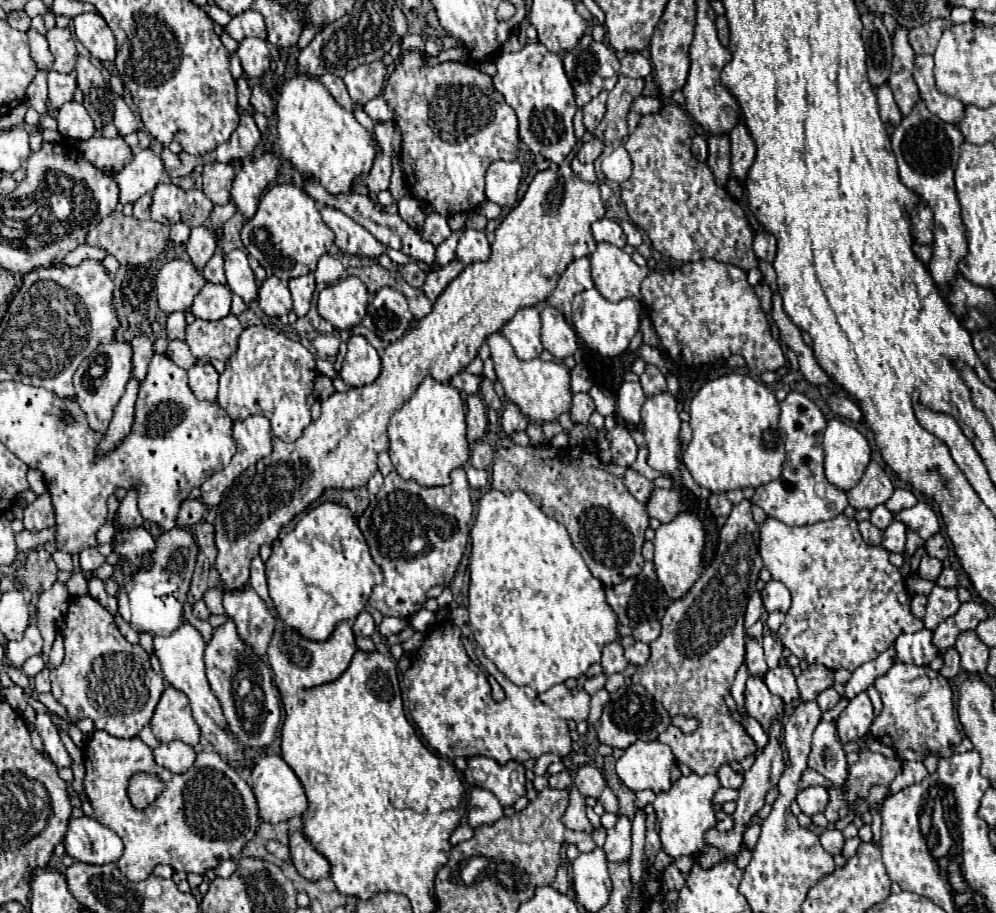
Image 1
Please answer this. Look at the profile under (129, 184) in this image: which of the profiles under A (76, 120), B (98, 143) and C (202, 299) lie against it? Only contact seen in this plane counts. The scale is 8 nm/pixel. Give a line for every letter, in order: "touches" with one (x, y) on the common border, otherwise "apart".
A: apart
B: touches (124, 165)
C: apart

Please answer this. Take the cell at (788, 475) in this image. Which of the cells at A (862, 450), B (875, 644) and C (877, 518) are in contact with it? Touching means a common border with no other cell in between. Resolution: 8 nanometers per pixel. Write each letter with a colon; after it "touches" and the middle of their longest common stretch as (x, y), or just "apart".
A: touches (823, 462)
B: touches (805, 524)
C: apart

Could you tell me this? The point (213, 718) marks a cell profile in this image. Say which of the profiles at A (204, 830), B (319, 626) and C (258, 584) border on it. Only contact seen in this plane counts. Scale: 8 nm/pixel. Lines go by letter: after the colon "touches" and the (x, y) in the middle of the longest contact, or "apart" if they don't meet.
A: touches (225, 759)
B: apart
C: apart

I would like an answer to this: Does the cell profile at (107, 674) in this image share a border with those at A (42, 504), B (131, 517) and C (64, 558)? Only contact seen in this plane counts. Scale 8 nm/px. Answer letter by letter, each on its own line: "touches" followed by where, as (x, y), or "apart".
A: apart
B: apart
C: apart

